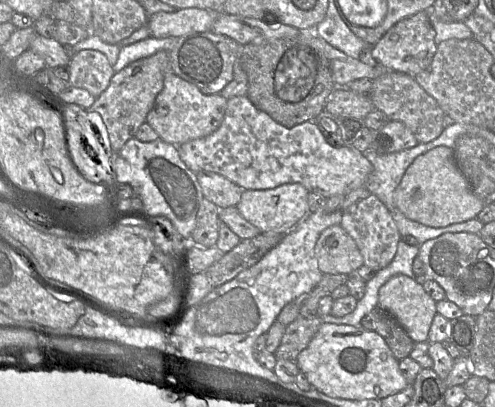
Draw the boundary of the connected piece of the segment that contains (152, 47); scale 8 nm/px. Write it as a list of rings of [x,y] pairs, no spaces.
[[[149,37],[120,49],[114,72],[119,72],[130,63],[151,56],[158,51],[169,52],[177,43],[178,37],[154,38]]]

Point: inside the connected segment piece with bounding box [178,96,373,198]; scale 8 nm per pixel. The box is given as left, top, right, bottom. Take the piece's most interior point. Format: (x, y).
(250, 149)

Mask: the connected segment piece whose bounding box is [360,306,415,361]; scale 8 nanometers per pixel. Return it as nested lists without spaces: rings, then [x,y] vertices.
[[[380,306],[374,307],[363,316],[360,325],[381,335],[399,361],[410,355],[415,342],[396,318]]]

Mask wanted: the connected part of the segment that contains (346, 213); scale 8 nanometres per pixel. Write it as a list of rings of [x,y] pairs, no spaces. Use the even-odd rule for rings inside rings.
[[[371,194],[343,210],[340,225],[356,242],[365,266],[377,272],[391,263],[401,234],[390,211],[377,196]]]

